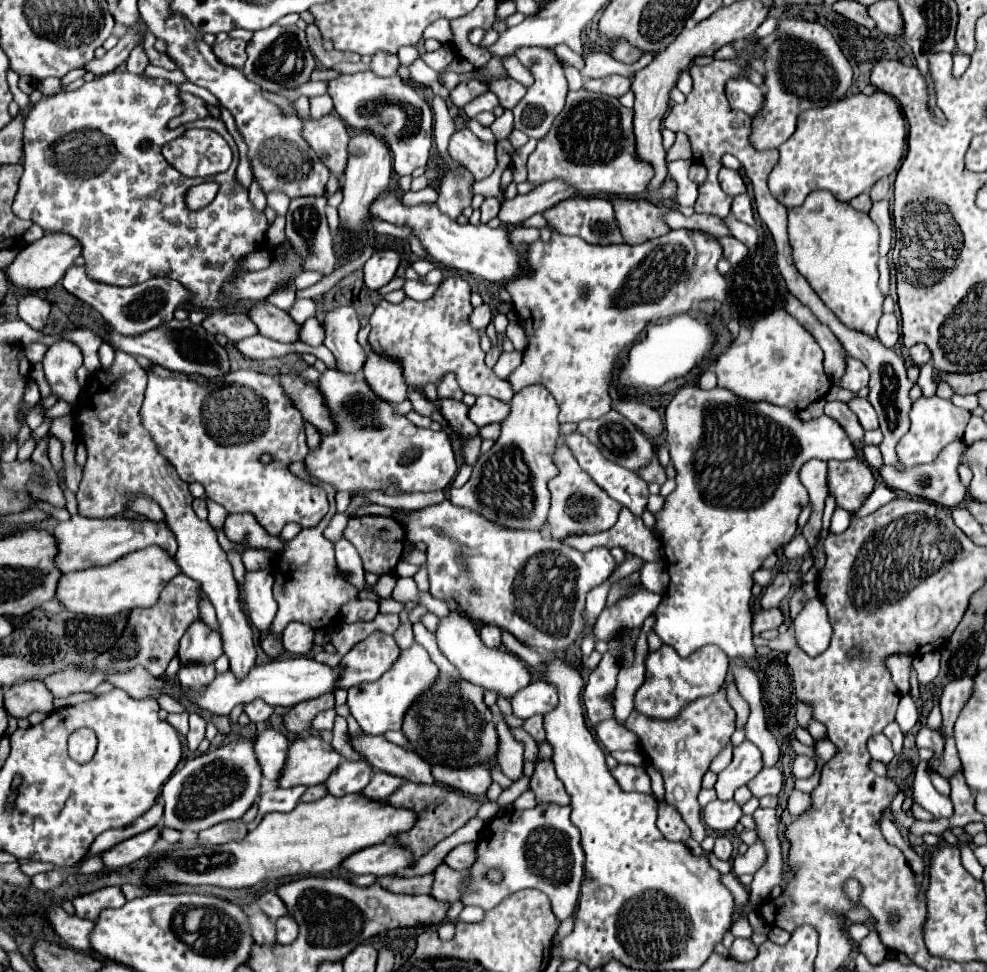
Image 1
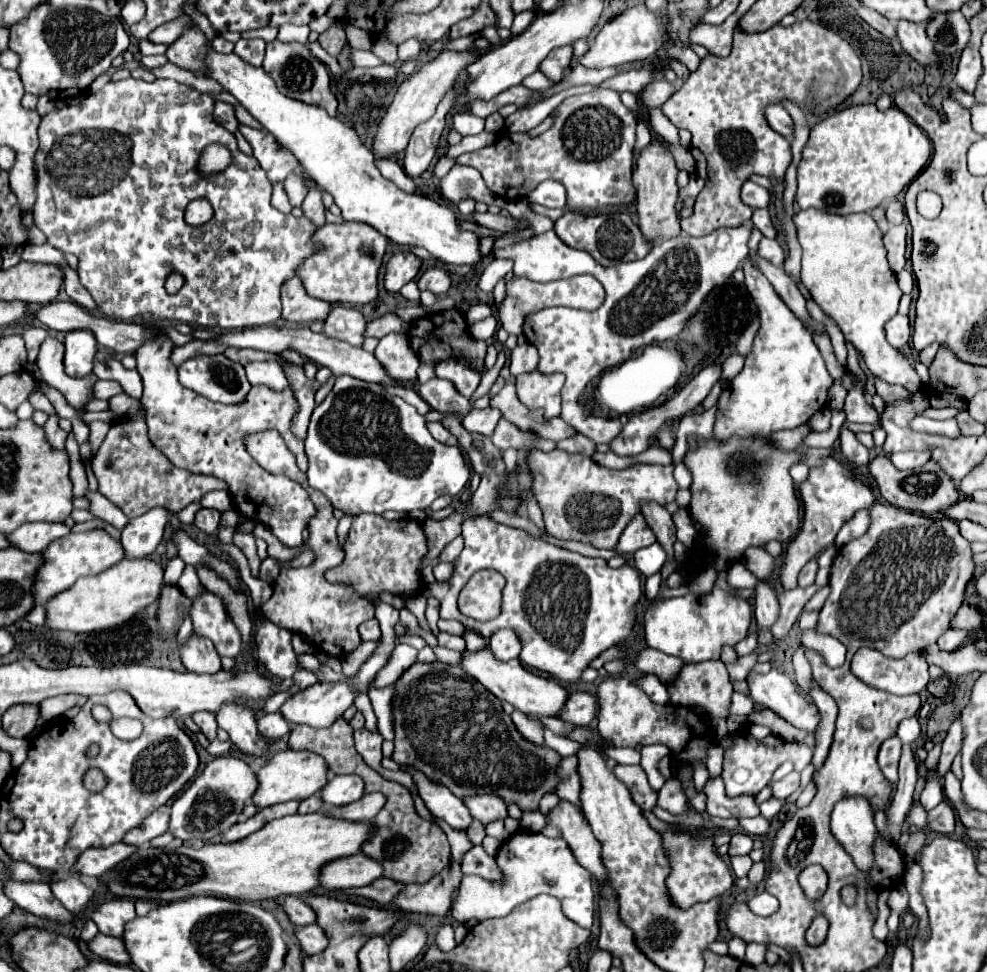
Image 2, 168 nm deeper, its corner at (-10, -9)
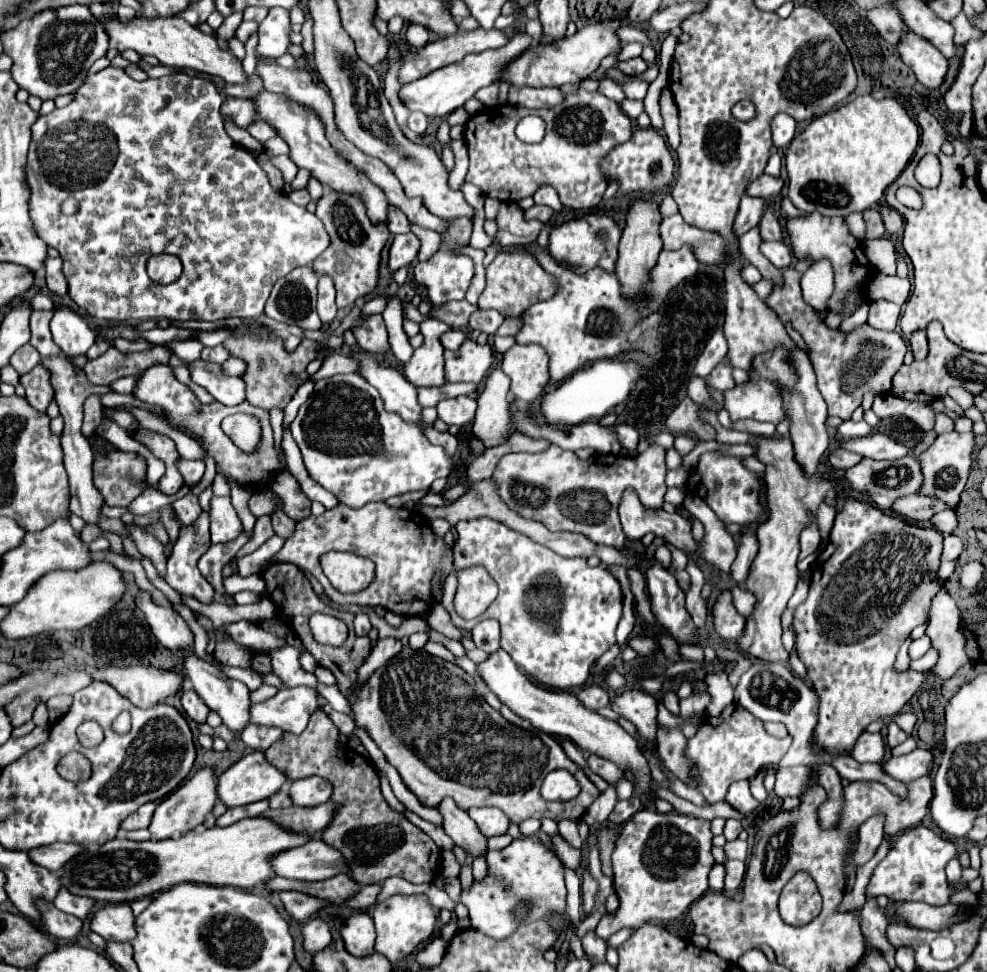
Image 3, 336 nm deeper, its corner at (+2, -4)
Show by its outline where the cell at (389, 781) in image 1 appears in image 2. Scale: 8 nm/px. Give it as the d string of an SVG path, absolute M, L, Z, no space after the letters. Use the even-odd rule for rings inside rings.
M371 793L371 795L363 795L355 803L349 803L343 807L323 807L321 811L327 817L365 823L365 821L371 821L371 817L375 817L383 805L385 805L385 797L381 793Z

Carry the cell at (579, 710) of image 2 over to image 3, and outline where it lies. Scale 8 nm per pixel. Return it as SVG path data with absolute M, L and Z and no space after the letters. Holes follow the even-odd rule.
M587 686L587 688L581 688L581 690L579 690L577 700L579 700L585 708L597 712L597 710L609 706L609 692L607 692L605 688L601 688L601 686Z

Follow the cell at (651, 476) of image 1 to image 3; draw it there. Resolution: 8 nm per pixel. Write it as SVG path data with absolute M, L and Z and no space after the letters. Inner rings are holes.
M551 444L549 450L539 454L505 454L493 478L499 484L499 496L523 518L537 520L549 530L579 532L595 544L619 548L619 552L623 552L627 546L619 524L619 500L627 488L633 488L646 508L662 508L663 494L667 490L665 472L665 448L661 446L651 446L639 456L611 454L581 460L575 452Z

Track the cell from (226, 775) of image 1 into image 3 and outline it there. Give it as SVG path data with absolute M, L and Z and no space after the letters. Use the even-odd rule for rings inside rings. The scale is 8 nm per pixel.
M203 766L191 778L187 778L175 792L171 792L167 798L163 798L149 824L151 838L165 840L165 838L173 838L177 834L193 832L197 826L201 826L205 822L205 816L211 814L215 804L219 802L219 796L215 794L215 780L217 780L215 770L211 766Z

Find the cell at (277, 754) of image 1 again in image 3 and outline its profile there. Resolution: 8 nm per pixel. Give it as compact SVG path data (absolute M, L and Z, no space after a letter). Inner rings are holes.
M187 650L187 658L185 658L185 672L189 682L193 684L193 690L197 692L197 696L201 696L201 700L209 706L209 710L217 712L223 720L223 724L233 732L233 734L241 734L247 724L249 724L250 713L249 709L249 688L243 682L231 680L227 678L221 670L217 670L213 664L201 660L195 656L193 650Z

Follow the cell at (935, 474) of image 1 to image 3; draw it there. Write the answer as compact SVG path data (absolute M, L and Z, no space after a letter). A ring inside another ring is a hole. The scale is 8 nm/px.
M905 456L899 460L871 460L871 458L863 458L859 464L855 464L853 468L849 468L845 472L845 478L849 480L849 484L855 490L867 492L869 498L881 508L881 510L891 510L891 504L895 500L899 500L899 496L909 496L919 492L921 484L923 484L923 474L919 468L919 460L913 456Z

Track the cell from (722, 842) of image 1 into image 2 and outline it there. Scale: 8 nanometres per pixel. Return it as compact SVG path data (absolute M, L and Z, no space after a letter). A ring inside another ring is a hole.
M735 833L731 839L731 847L729 847L729 855L747 855L753 847L753 839L745 833Z

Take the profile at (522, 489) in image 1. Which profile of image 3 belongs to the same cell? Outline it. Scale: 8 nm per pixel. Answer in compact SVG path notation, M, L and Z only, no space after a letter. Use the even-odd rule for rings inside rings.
M515 344L505 352L501 370L511 378L511 392L517 400L533 404L541 394L545 394L549 384L547 362L549 356L537 344Z

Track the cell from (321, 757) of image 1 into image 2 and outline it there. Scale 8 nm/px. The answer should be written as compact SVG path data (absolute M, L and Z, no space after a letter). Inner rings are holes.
M279 751L275 753L271 759L265 761L265 765L255 773L259 787L253 793L253 803L257 807L269 807L269 805L277 805L277 803L285 803L285 801L303 801L315 793L319 793L319 789L323 789L323 785L327 783L327 765L323 761L323 757L311 753L311 751Z

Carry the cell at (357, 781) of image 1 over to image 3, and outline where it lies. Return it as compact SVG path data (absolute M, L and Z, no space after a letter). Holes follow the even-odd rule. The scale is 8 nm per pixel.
M319 776L295 780L291 784L291 800L297 806L319 806L331 800L331 782Z

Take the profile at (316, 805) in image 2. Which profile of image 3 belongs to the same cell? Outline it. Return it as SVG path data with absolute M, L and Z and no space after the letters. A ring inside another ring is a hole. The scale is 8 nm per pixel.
M279 790L275 796L271 796L269 798L269 802L271 802L271 808L275 810L275 808L289 808L293 802L291 802L291 796L289 796L289 792L283 792L283 790Z

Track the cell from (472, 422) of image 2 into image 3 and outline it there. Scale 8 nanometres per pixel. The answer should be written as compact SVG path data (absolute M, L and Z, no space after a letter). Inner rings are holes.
M467 396L441 400L437 404L437 414L439 414L439 418L445 424L463 428L463 426L473 422L473 418L477 414L477 400L475 398L467 398Z

